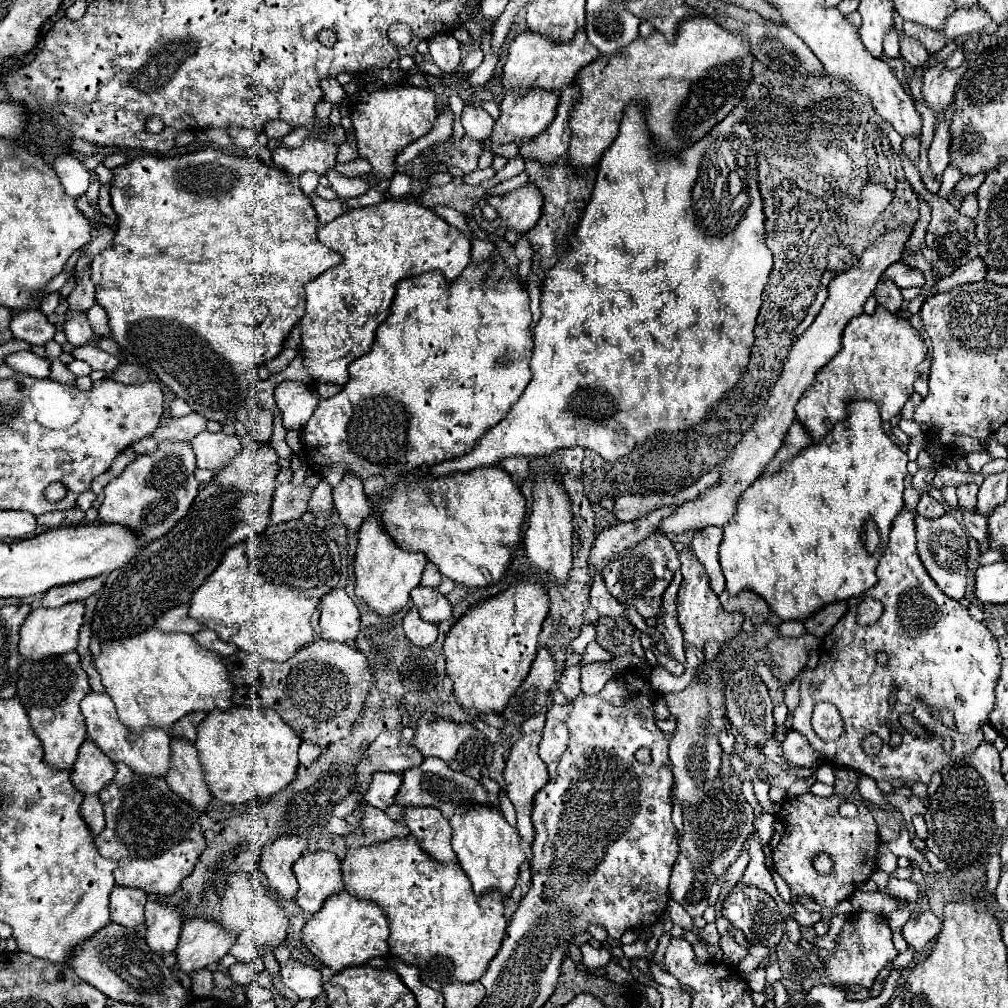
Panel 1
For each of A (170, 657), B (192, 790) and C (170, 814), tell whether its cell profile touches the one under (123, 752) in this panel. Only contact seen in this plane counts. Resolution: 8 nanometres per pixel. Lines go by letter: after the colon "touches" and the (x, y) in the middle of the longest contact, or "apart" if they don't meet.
A: touches (126, 726)
B: touches (169, 758)
C: touches (136, 773)

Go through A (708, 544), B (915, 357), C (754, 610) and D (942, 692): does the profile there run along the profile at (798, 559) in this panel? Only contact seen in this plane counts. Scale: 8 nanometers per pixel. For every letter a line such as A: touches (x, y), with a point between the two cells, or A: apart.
A: touches (719, 560)
B: touches (847, 417)
C: touches (751, 591)
D: touches (879, 560)

